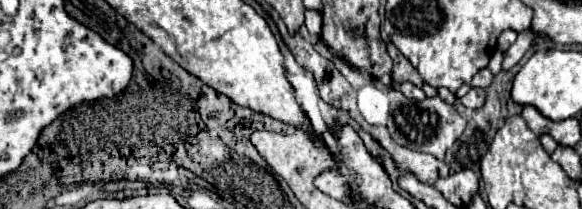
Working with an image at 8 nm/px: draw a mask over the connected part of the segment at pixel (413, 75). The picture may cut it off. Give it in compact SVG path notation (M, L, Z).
M388 43L388 53L390 53L390 57L392 57L392 61L394 61L394 71L392 71L392 79L396 81L396 83L404 83L404 81L410 81L410 83L414 83L416 87L422 87L424 85L424 81L422 81L422 77L420 77L420 73L412 67L412 63L392 45L392 43Z

